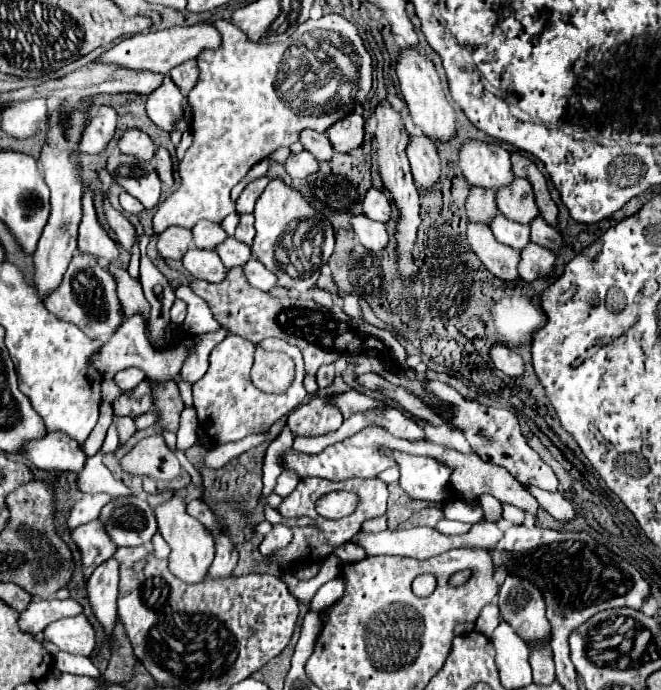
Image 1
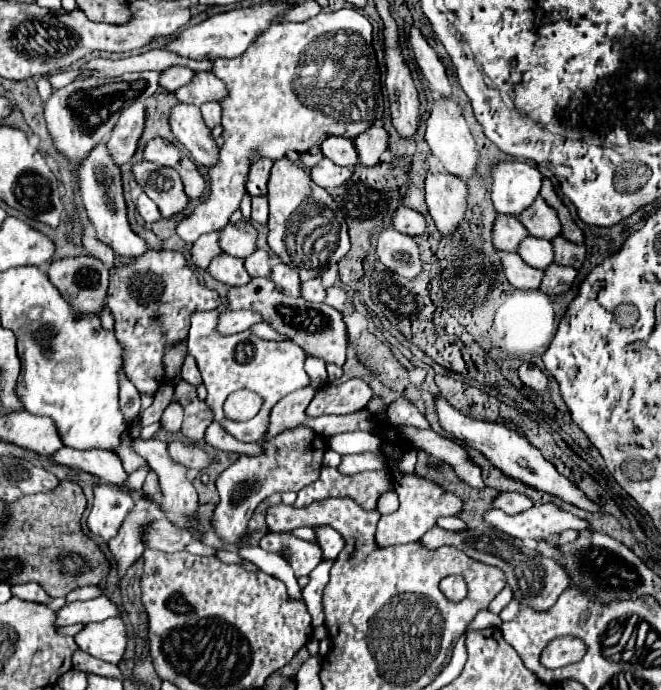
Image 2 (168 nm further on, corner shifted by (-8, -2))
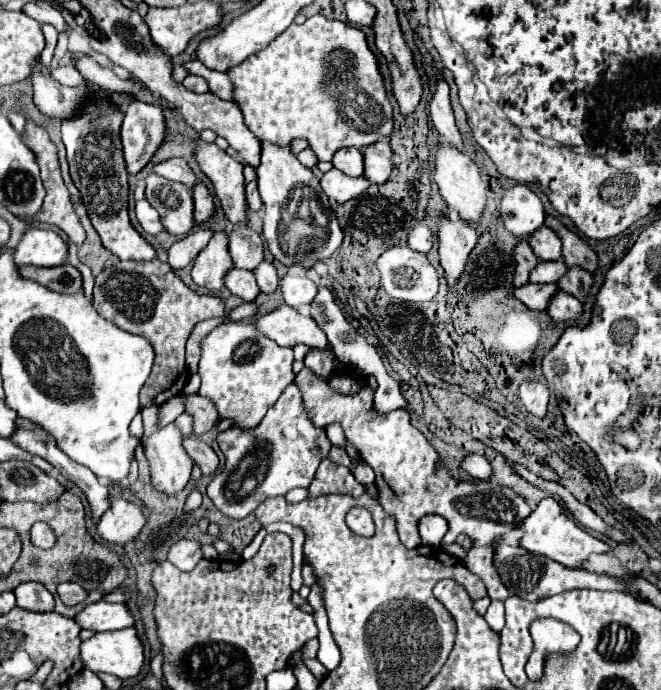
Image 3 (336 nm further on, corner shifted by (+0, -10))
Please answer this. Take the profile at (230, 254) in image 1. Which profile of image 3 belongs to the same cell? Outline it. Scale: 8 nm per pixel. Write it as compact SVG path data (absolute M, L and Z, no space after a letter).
M263 261L257 269L253 269L253 275L255 275L257 285L259 285L259 289L263 293L273 293L277 289L277 285L279 285L277 271L269 261Z

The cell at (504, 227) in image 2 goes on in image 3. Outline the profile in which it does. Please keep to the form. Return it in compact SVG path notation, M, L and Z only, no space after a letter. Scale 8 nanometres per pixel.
M519 241L513 249L513 261L515 261L515 271L513 271L513 285L525 285L529 281L529 271L533 265L537 265L537 257L533 255L531 247L527 241Z

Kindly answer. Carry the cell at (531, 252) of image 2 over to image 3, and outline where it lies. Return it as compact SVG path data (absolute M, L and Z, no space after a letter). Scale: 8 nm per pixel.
M541 261L529 273L529 281L533 283L557 283L557 279L565 273L565 263L559 261Z

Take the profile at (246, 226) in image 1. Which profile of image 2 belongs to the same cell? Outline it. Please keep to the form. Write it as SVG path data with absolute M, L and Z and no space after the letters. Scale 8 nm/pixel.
M253 197L251 199L251 219L255 223L267 223L267 197Z

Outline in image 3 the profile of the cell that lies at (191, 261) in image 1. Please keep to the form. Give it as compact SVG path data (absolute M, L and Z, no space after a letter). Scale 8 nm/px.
M231 269L231 271L225 273L223 281L225 281L225 287L227 287L233 295L241 297L243 301L253 301L253 299L257 297L257 293L259 293L259 287L257 287L251 271Z

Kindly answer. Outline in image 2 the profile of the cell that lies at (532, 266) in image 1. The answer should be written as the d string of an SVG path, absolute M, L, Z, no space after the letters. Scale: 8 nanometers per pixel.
M553 263L545 269L541 291L547 295L563 295L571 289L575 277L577 277L577 271L573 267L561 267Z

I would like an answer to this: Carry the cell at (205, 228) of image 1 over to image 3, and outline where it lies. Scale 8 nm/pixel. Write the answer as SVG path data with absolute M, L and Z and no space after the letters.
M235 227L229 233L229 255L233 267L237 269L255 269L263 261L263 241L259 233L247 227Z

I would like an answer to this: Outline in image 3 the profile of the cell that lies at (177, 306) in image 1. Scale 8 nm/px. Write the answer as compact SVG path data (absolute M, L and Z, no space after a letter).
M247 319L223 321L205 339L201 339L201 361L199 361L199 371L197 371L201 377L199 395L211 399L217 407L219 419L233 421L231 427L253 431L255 427L259 427L265 411L281 397L285 387L293 383L295 373L291 365L293 365L293 351L289 347L279 347L271 339L265 339Z

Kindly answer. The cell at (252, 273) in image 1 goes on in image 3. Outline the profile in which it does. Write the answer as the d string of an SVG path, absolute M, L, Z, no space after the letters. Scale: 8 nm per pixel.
M291 267L281 277L279 279L279 289L283 293L283 301L297 311L303 311L305 307L309 307L309 303L317 295L317 287L313 285L313 281L307 279L307 275L301 267Z

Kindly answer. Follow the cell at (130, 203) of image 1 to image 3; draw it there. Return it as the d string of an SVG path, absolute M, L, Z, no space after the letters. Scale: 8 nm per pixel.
M137 201L135 213L137 213L137 219L139 219L141 227L143 227L147 233L157 235L159 231L163 231L163 223L161 223L161 219L159 219L159 213L157 213L147 201Z

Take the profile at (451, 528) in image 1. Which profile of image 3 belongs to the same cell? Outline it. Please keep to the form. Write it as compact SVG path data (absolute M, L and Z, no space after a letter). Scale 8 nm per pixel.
M427 515L419 523L419 535L425 545L439 545L443 535L447 533L447 521L439 515Z

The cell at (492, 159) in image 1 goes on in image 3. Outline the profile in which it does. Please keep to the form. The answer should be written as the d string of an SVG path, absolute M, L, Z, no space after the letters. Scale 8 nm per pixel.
M523 183L503 193L499 215L505 229L517 237L527 237L537 227L541 227L545 219L541 199Z

